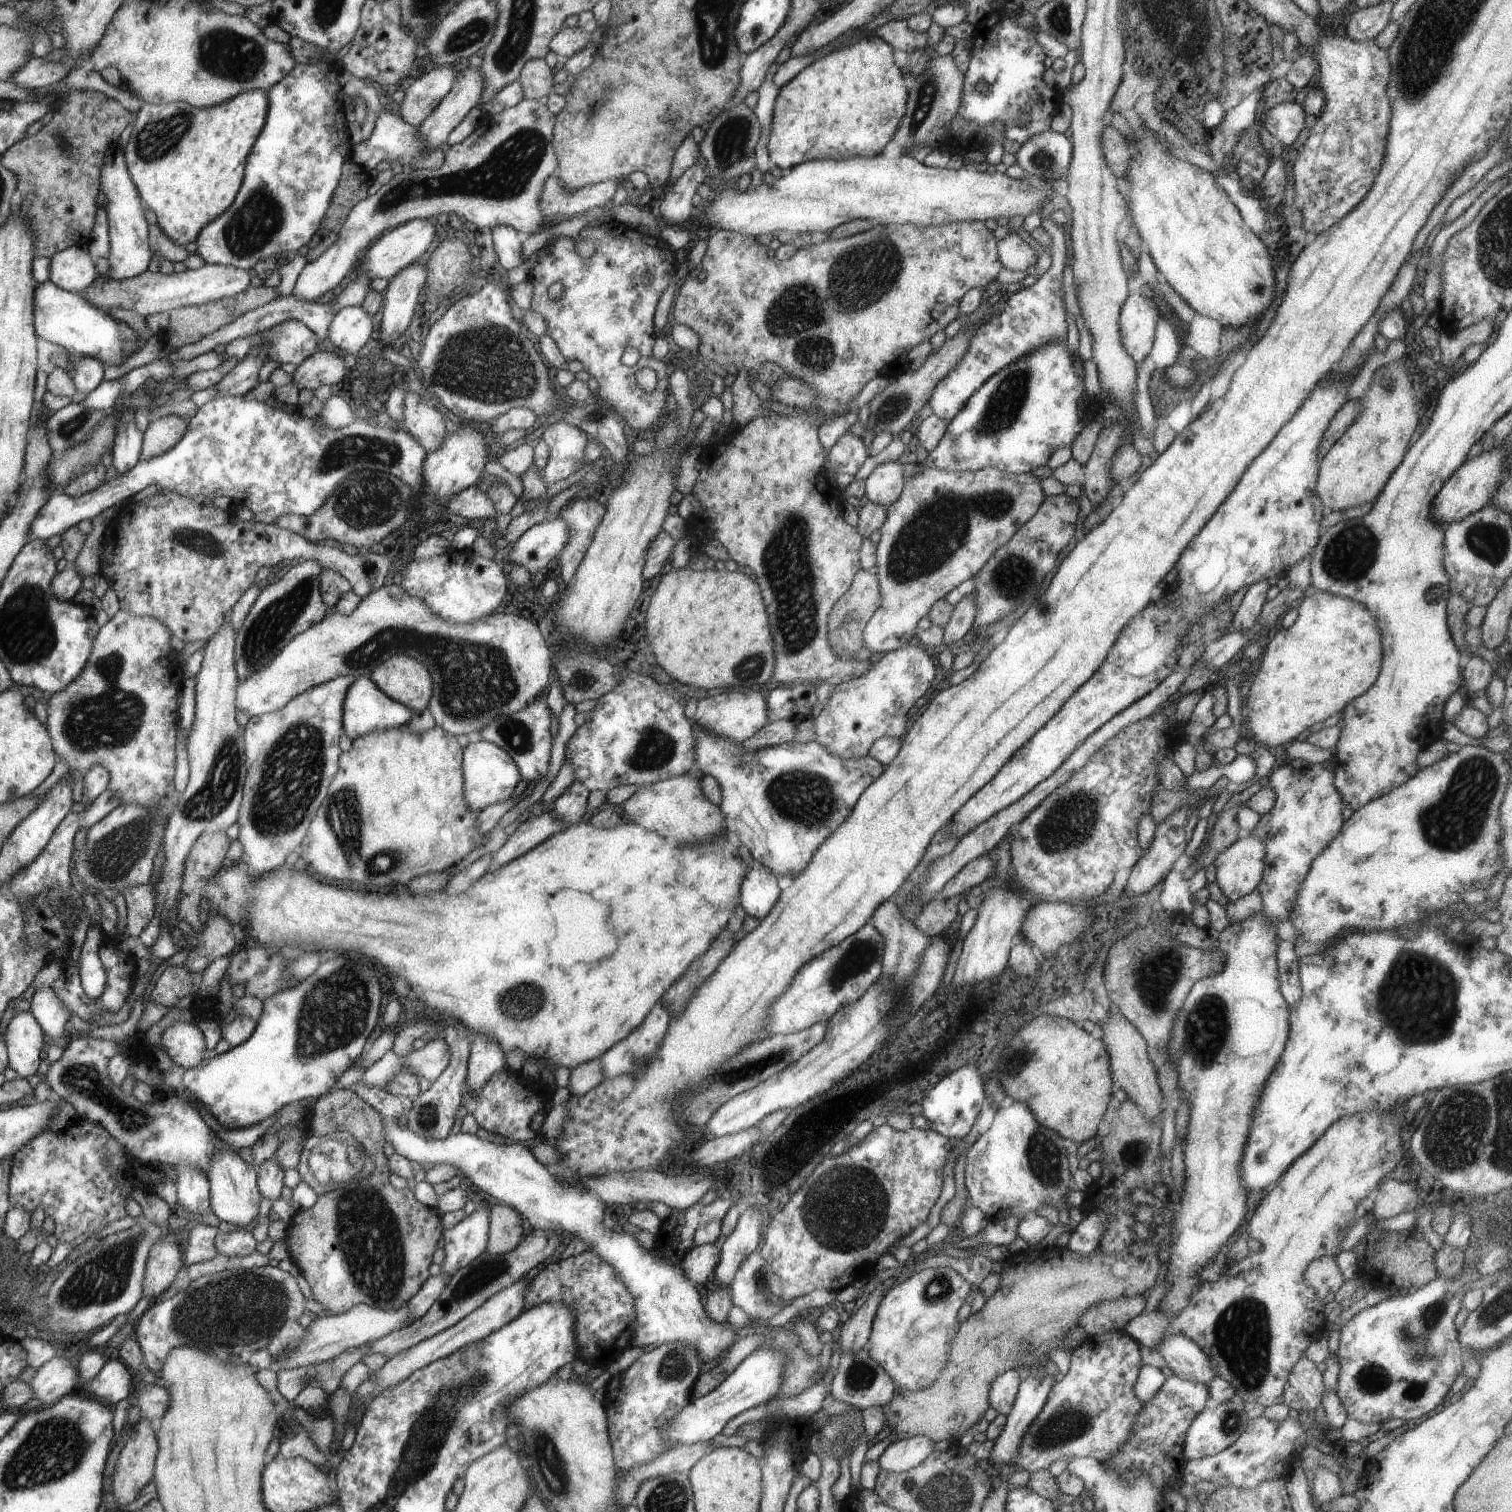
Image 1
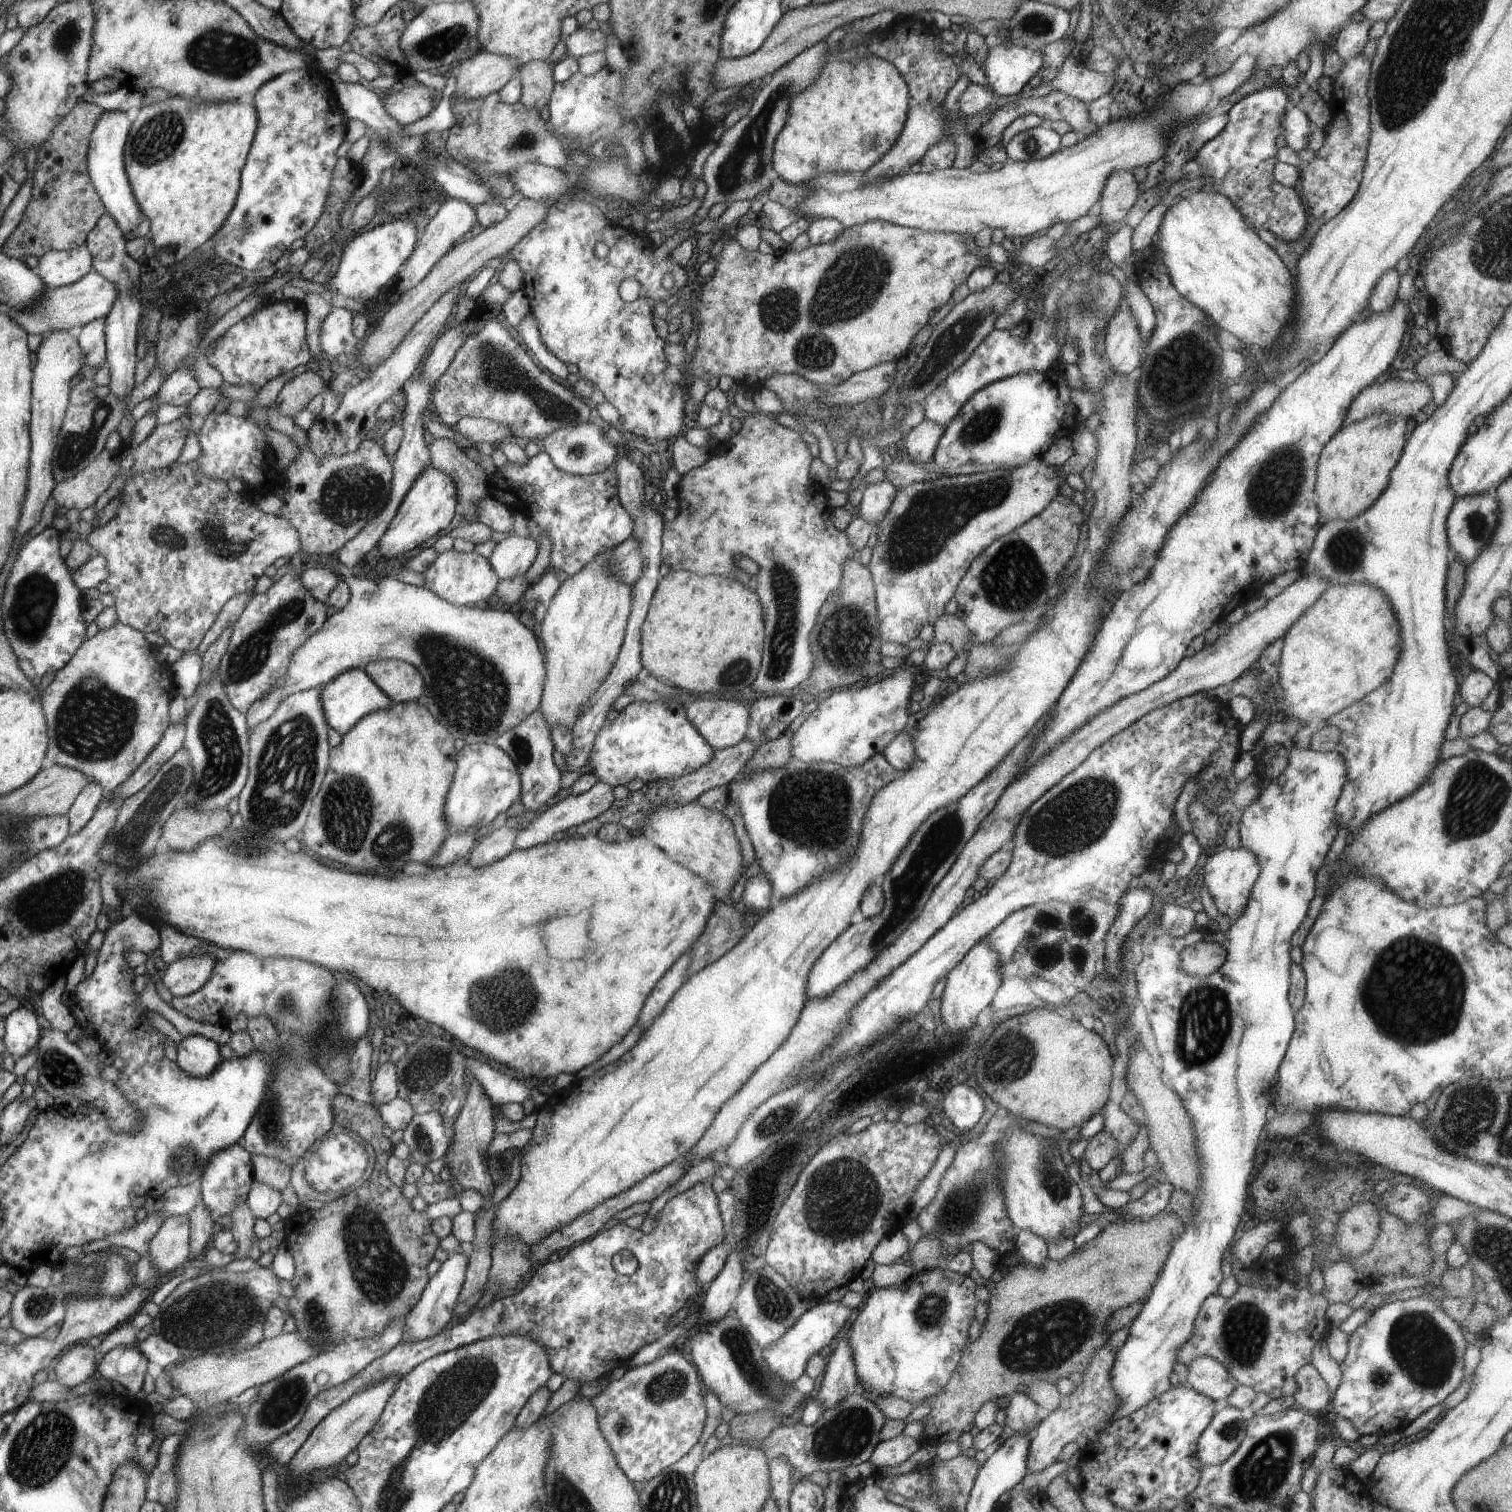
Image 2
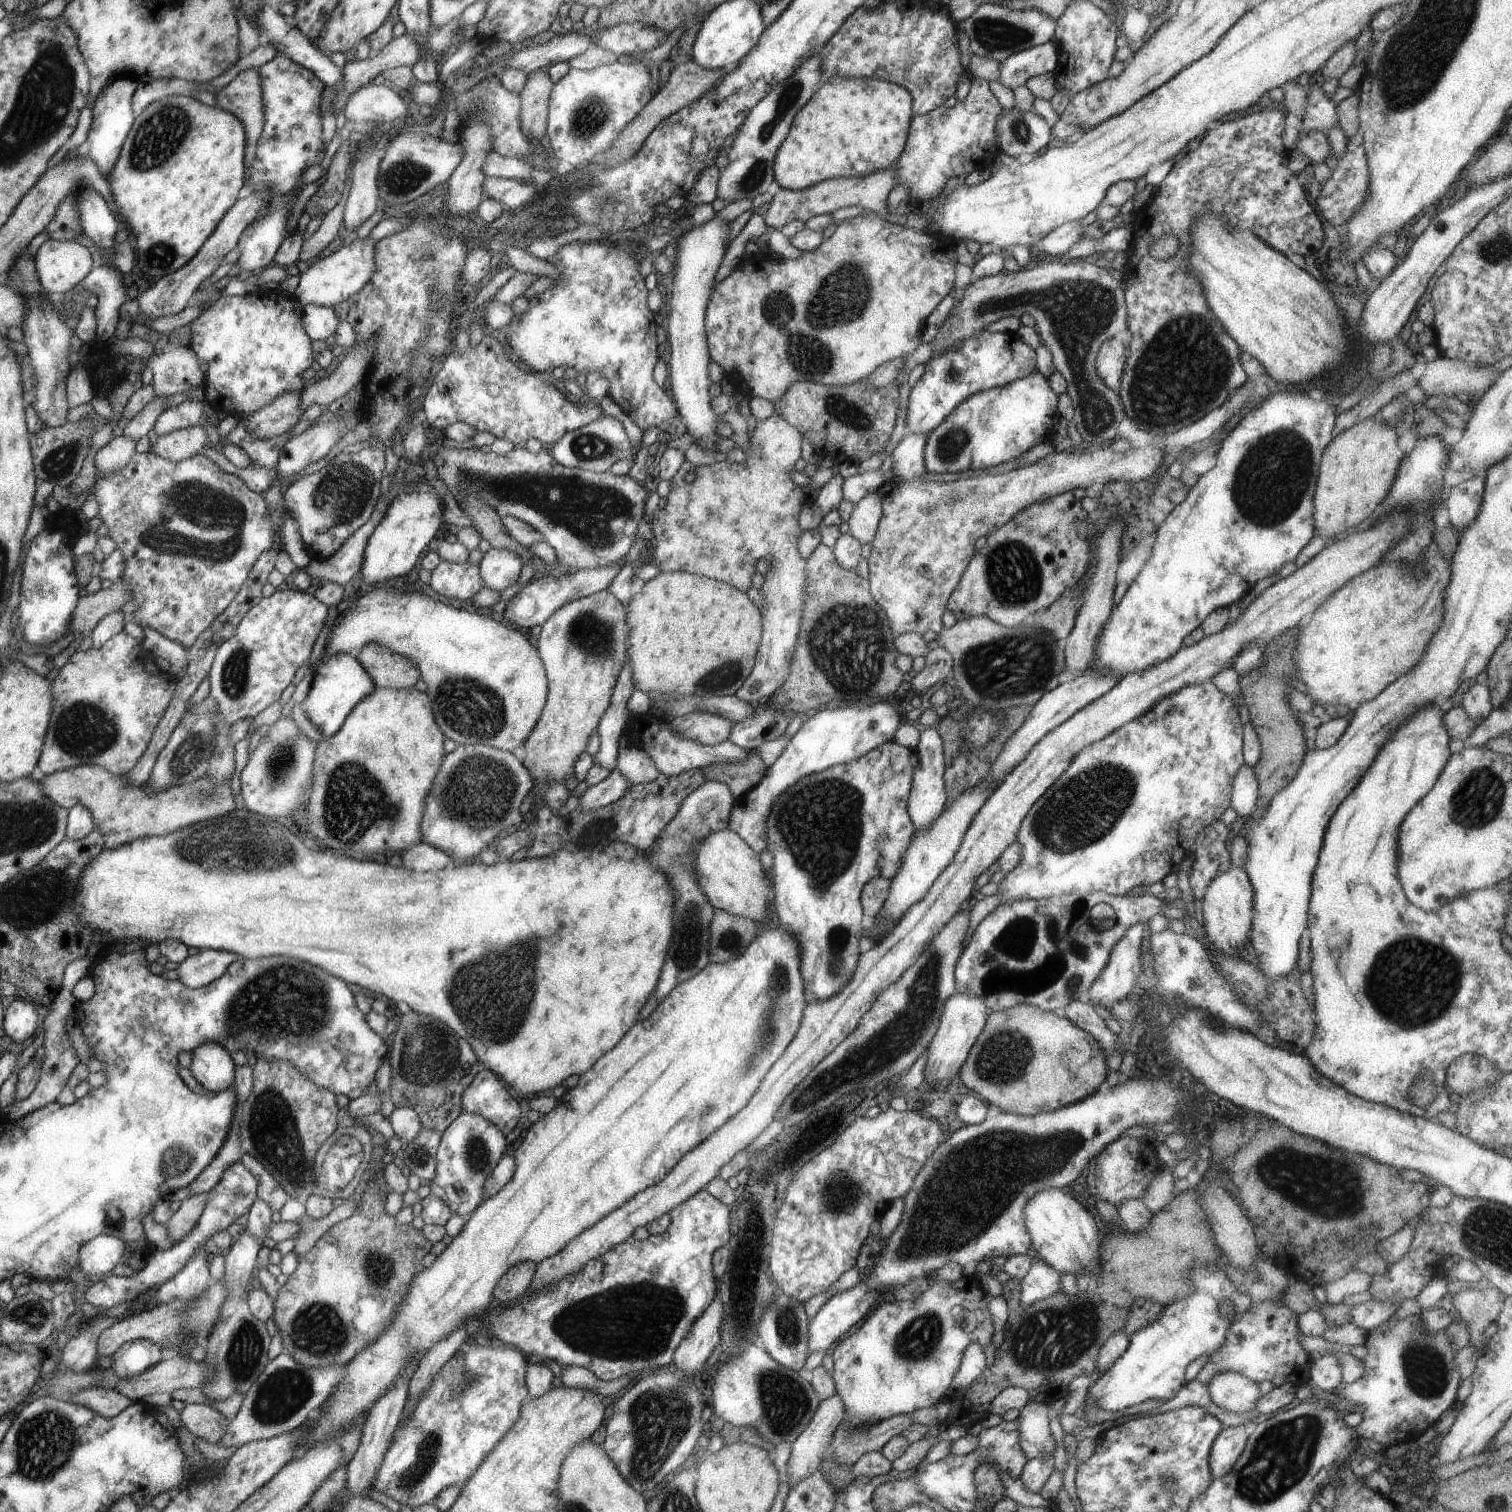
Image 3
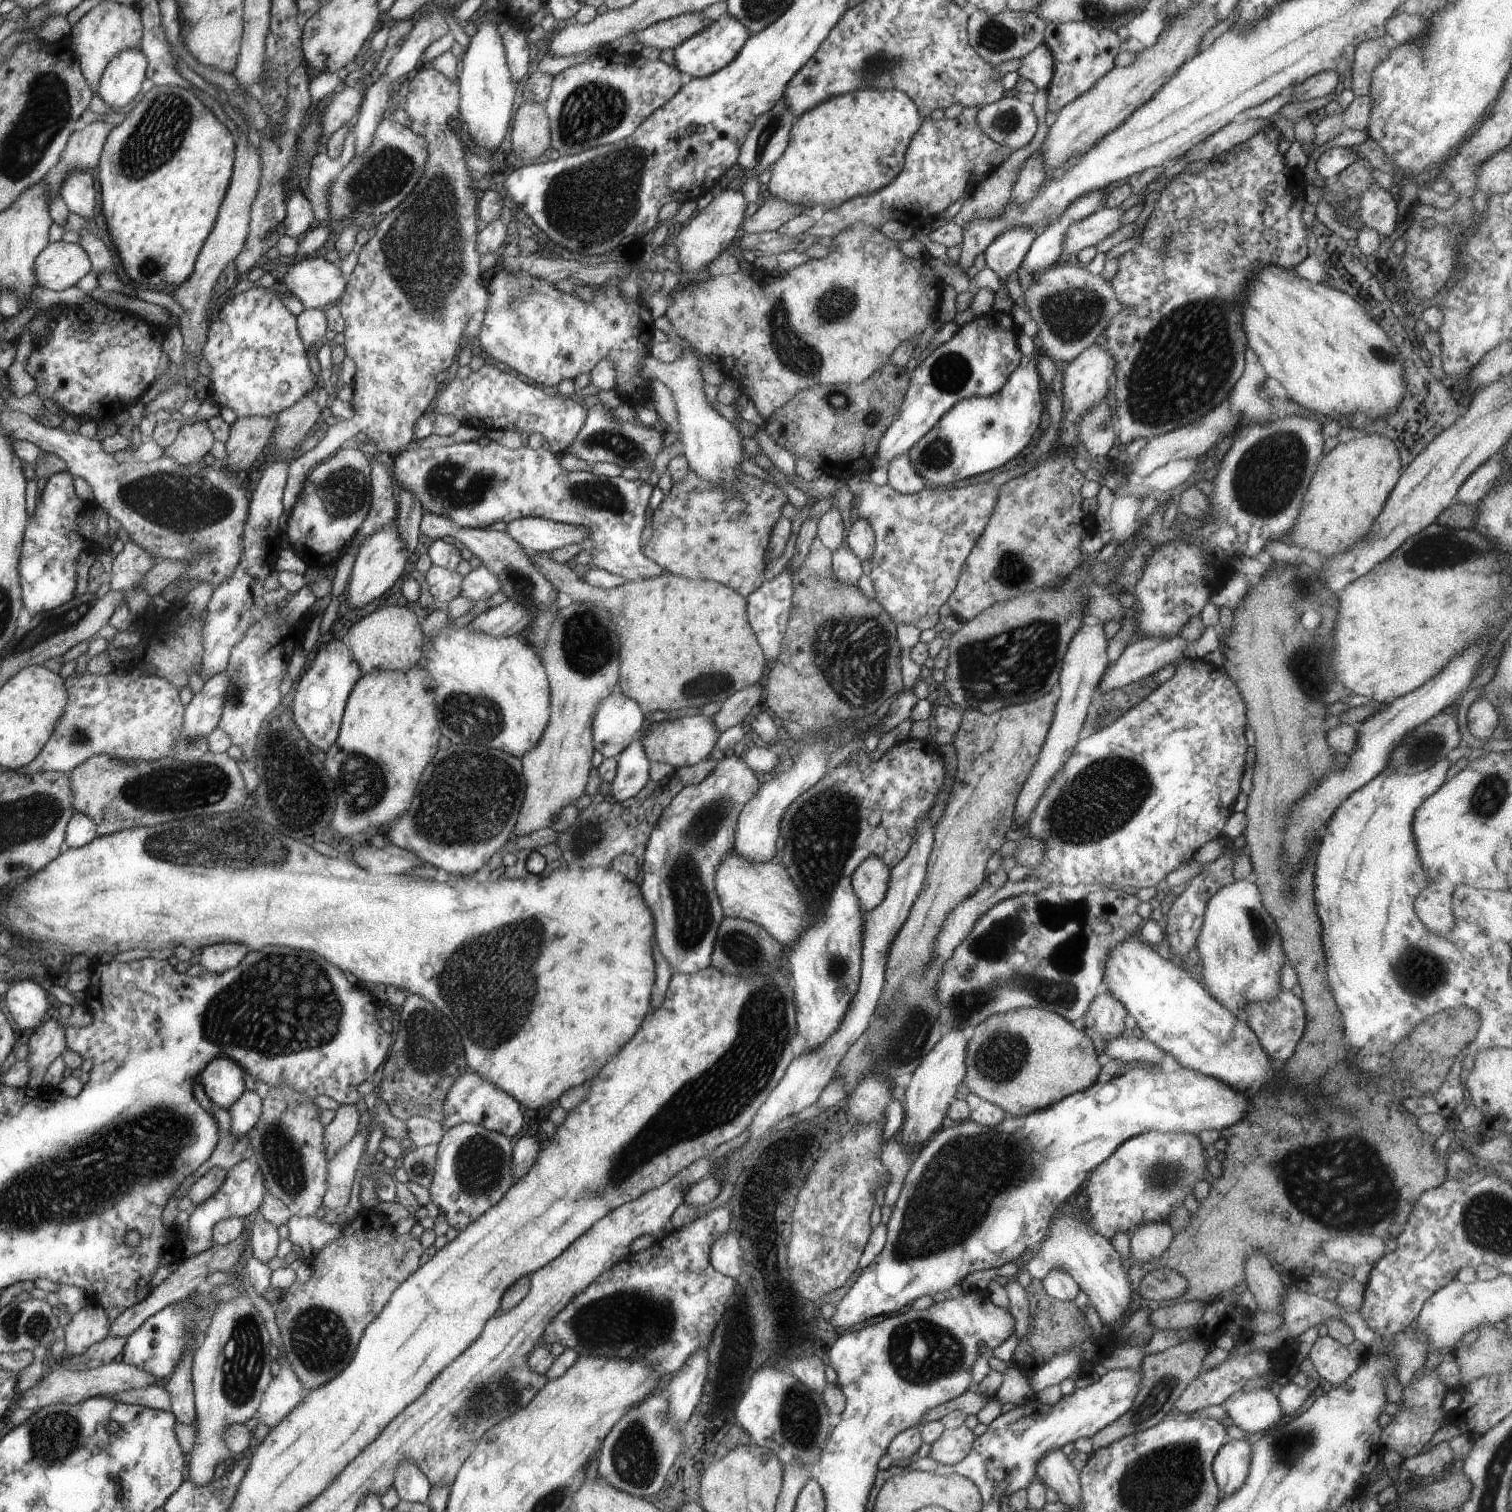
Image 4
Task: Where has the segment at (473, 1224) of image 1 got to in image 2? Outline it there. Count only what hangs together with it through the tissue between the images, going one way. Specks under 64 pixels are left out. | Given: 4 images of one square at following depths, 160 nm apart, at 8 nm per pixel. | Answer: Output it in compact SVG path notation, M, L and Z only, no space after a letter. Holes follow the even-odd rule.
M463 1245L463 1252L449 1254L448 1260L442 1264L438 1273L433 1277L429 1287L421 1296L421 1301L414 1306L413 1310L407 1315L406 1324L404 1324L404 1341L415 1342L426 1340L437 1336L442 1328L453 1319L453 1311L458 1301L458 1296L464 1282L466 1282L466 1272L468 1268L468 1256L466 1251L468 1245Z

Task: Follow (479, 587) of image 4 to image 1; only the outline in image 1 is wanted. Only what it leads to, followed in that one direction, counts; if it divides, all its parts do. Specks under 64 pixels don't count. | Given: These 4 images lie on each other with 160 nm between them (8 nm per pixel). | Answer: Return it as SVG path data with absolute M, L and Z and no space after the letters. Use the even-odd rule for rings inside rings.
M557 515L550 522L544 521L526 530L516 543L504 551L505 562L518 564L536 577L556 563L568 538L570 530Z

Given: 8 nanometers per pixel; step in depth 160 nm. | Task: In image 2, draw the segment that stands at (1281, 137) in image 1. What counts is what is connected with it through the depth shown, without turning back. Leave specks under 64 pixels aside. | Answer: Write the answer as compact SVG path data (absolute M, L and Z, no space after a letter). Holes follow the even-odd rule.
M1292 104L1288 106L1280 120L1286 144L1296 153L1308 147L1308 138L1312 134L1310 122L1308 116Z

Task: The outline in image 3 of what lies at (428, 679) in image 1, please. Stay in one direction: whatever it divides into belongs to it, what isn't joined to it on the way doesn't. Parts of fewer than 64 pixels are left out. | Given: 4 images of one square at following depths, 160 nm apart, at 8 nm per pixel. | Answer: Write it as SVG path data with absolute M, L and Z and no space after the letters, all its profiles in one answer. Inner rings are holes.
M380 644L366 646L361 653L355 654L355 658L372 676L377 688L414 688L421 678L421 672L418 671L416 664L404 655L394 654L392 650Z

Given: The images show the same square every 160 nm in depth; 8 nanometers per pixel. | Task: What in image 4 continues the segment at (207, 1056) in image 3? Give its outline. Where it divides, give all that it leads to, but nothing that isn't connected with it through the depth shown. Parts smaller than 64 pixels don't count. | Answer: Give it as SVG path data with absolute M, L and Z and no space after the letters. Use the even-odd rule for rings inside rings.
M213 1058L201 1072L199 1084L216 1106L228 1110L245 1093L242 1069L232 1059Z

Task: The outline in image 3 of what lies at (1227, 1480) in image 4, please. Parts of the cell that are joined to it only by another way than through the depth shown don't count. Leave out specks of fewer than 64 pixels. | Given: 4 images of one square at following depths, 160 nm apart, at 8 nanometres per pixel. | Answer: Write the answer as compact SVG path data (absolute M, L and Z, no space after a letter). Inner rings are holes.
M1243 1426L1220 1430L1210 1448L1208 1464L1213 1478L1222 1478L1224 1474L1230 1472L1230 1468L1244 1451L1247 1441L1248 1435Z

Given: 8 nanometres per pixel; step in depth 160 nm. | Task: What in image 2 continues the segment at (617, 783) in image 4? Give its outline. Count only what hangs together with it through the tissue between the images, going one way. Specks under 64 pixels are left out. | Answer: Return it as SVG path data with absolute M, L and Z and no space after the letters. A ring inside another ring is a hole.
M598 781L584 794L578 796L570 795L547 810L540 811L536 815L530 815L529 822L520 829L518 836L514 840L514 848L529 850L534 846L548 843L548 840L555 838L557 834L569 831L580 824L589 822L598 816L601 816L615 802L614 792L610 784Z

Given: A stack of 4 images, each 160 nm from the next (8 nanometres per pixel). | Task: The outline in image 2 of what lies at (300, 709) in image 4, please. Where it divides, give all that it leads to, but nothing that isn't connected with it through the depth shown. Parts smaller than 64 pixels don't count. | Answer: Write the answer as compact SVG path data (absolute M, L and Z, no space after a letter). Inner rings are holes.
M350 670L322 688L322 703L325 706L330 729L340 735L347 734L368 714L376 714L378 710L388 710L394 702L381 691L364 670Z

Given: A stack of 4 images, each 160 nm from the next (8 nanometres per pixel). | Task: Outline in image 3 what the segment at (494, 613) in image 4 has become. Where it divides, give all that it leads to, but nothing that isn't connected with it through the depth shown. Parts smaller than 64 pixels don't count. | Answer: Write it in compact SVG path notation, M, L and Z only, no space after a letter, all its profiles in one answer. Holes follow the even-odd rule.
M614 564L614 566L596 566L592 569L580 569L573 574L562 574L561 576L542 576L534 582L529 582L526 587L522 588L512 600L508 601L506 610L501 614L507 622L514 622L515 626L522 626L523 630L529 632L534 626L544 624L558 608L562 608L566 602L578 600L584 596L605 590L611 586L614 578L620 573L625 564Z

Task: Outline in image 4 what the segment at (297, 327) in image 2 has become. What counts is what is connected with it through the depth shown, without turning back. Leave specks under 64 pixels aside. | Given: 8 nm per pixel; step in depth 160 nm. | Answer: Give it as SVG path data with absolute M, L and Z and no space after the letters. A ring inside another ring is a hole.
M253 286L246 292L236 294L217 315L217 318L214 318L217 319L216 321L209 322L206 344L202 348L202 359L208 362L210 368L212 368L210 374L209 400L213 401L219 407L226 406L226 408L230 408L238 417L273 416L290 409L290 406L297 405L314 388L316 376L310 372L310 366L308 366L308 354L306 354L306 348L304 348L305 340L302 339L301 332L298 331L297 317L291 314L290 310L284 306L284 302L280 300L279 293L263 287Z

